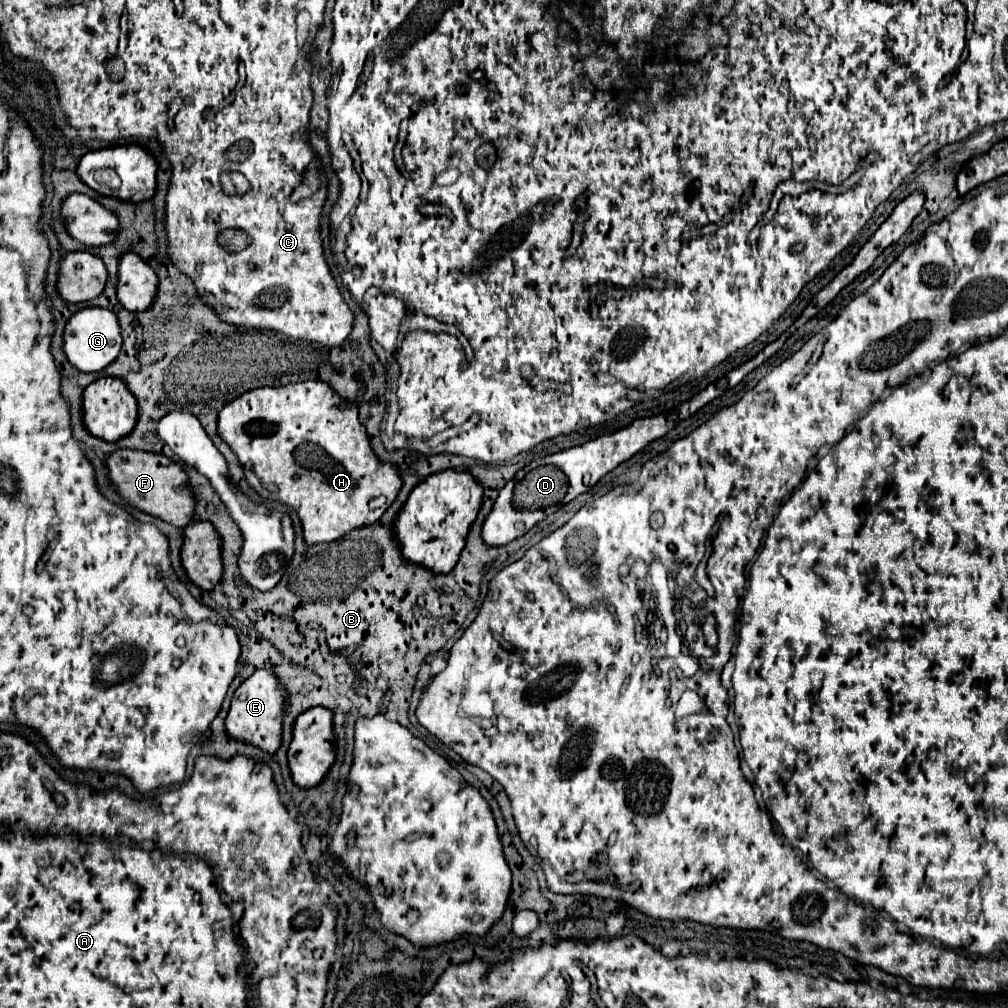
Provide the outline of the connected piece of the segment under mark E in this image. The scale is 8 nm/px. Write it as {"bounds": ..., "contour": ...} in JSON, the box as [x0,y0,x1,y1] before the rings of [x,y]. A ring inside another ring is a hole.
{"bounds":[226,671,286,753],"contour":[[[256,671],[246,681],[240,683],[240,687],[234,691],[230,701],[230,711],[226,717],[226,733],[234,741],[250,743],[258,747],[264,753],[274,753],[280,747],[280,733],[282,733],[282,711],[284,711],[286,691],[280,687],[276,675],[270,671]],[[238,725],[242,725],[242,739],[234,737],[234,731],[238,731]]]}

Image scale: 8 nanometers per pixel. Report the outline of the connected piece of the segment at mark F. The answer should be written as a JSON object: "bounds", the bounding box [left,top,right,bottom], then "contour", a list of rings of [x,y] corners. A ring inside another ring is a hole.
{"bounds":[106,449,194,527],"contour":[[[120,449],[108,455],[106,469],[108,469],[108,479],[118,491],[118,495],[124,501],[128,501],[132,507],[144,513],[150,513],[154,517],[160,517],[162,521],[172,523],[174,527],[186,527],[192,521],[194,497],[188,485],[188,477],[178,463],[172,465],[172,459],[158,453]],[[172,477],[174,477],[174,483],[172,483]]]}

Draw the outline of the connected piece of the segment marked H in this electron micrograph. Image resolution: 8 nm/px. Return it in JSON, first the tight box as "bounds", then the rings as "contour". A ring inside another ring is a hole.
{"bounds":[218,381,402,545],"contour":[[[304,381],[282,387],[258,387],[236,397],[218,413],[218,435],[240,457],[246,481],[262,499],[280,501],[298,513],[304,541],[308,545],[336,541],[352,529],[378,521],[384,509],[396,499],[402,485],[396,467],[390,463],[380,463],[370,449],[366,429],[358,421],[356,403],[344,401],[332,393],[326,383],[320,381]],[[380,495],[390,503],[378,509],[370,509],[370,501]]]}

